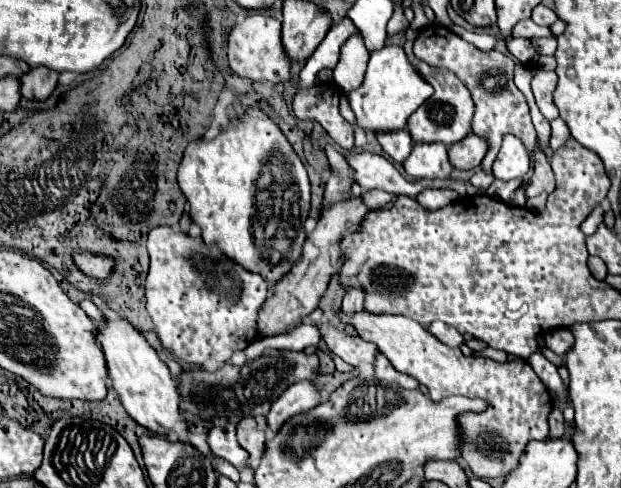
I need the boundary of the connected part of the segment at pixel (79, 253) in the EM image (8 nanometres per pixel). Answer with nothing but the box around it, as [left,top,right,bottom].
[71,250,115,280]

